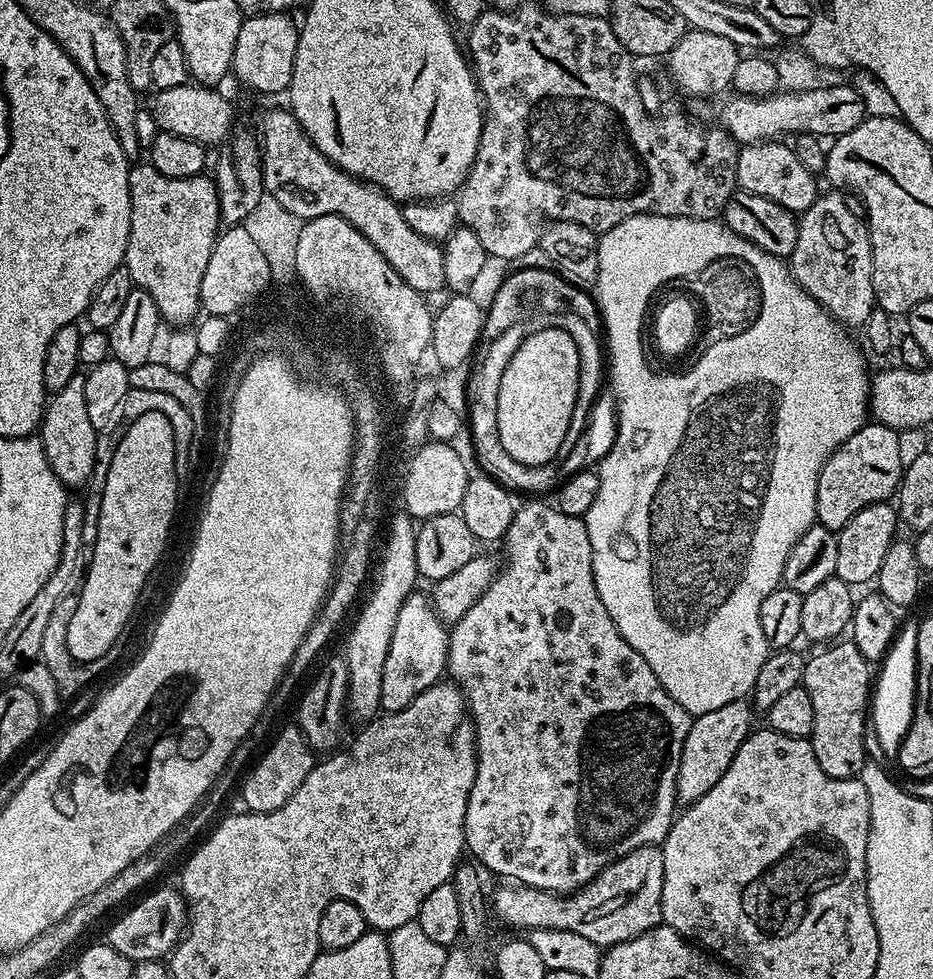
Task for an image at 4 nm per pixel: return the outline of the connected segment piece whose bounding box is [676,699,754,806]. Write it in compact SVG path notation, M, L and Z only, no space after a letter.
M743 699L726 702L726 706L718 706L718 710L710 710L693 719L690 734L686 734L686 742L682 746L682 758L678 766L676 798L681 805L698 802L698 798L702 798L702 794L706 794L710 786L714 786L714 782L726 774L730 762L734 762L734 754L738 754L740 743L753 731L752 716L753 705Z

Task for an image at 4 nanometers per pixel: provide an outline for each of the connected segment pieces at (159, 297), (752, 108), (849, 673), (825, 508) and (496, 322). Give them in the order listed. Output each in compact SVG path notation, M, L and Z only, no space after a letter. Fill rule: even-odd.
M140 162L128 169L128 181L130 182L130 238L126 246L126 254L124 255L123 267L130 270L133 285L142 290L146 290L146 294L150 294L150 298L154 298L154 302L158 306L161 317L169 325L172 326L188 326L195 318L196 311L200 312L203 275L206 273L207 263L210 262L211 252L215 248L216 239L222 232L222 221L220 218L219 196L216 193L216 183L213 177L208 174L191 176L190 178L170 178L162 175L150 162Z
M848 82L809 92L780 90L771 96L759 98L739 94L733 97L733 100L728 100L721 106L719 123L741 145L779 137L779 132L811 132L817 138L835 138L850 134L850 130L854 130L854 126L858 126L866 118L862 98Z
M851 639L827 645L825 652L808 656L804 665L802 686L810 694L814 706L814 730L811 742L818 766L830 774L830 778L850 780L859 777L866 762L864 735L870 732L870 689L874 684L874 672L870 662L862 658L858 646Z
M866 422L825 462L816 495L816 518L823 528L839 533L858 510L891 501L897 495L906 467L906 457L900 453L900 436L890 426Z
M524 268L512 273L495 292L490 306L488 305L484 315L483 339L490 342L498 338L498 334L503 334L505 330L510 330L514 324L528 324L535 321L540 314L552 312L552 308L572 308L576 304L576 312L598 312L598 308L588 308L588 304L594 301L594 298L584 291L577 283L574 283L566 276L547 268ZM536 296L536 300L532 300ZM524 300L532 300L532 304L524 304Z

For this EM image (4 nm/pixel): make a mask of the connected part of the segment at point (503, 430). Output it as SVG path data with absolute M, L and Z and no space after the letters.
M540 326L535 329L537 332L529 331L525 335L524 341L518 346L518 350L514 354L514 358L510 358L510 362L506 366L506 370L502 374L501 386L498 389L498 426L496 427L496 436L502 442L502 446L506 450L506 454L510 454L510 458L514 458L523 464L529 464L531 468L539 468L541 466L549 465L553 457L560 456L560 447L562 446L562 438L566 438L566 430L570 426L570 414L574 414L574 402L578 398L578 382L582 375L580 363L582 357L576 339L570 333L564 331L563 328L550 328L547 326Z

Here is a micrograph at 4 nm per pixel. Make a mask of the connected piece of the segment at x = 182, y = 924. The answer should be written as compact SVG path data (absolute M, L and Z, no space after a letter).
M160 888L145 900L138 901L129 912L121 911L121 916L108 928L106 943L133 962L163 961L180 943L190 920L190 908L185 897L173 888Z

